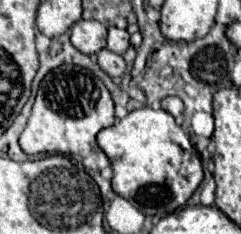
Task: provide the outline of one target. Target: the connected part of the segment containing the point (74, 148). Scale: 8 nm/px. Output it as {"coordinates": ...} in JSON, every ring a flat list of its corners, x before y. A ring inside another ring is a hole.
{"coordinates":[[64,64,48,72,40,82,32,114,28,118,24,132,20,134,20,148,28,156,66,154,90,170,102,170,110,164,110,160,100,150,96,134,102,128,112,126,114,122,114,102,104,82,86,68]]}

